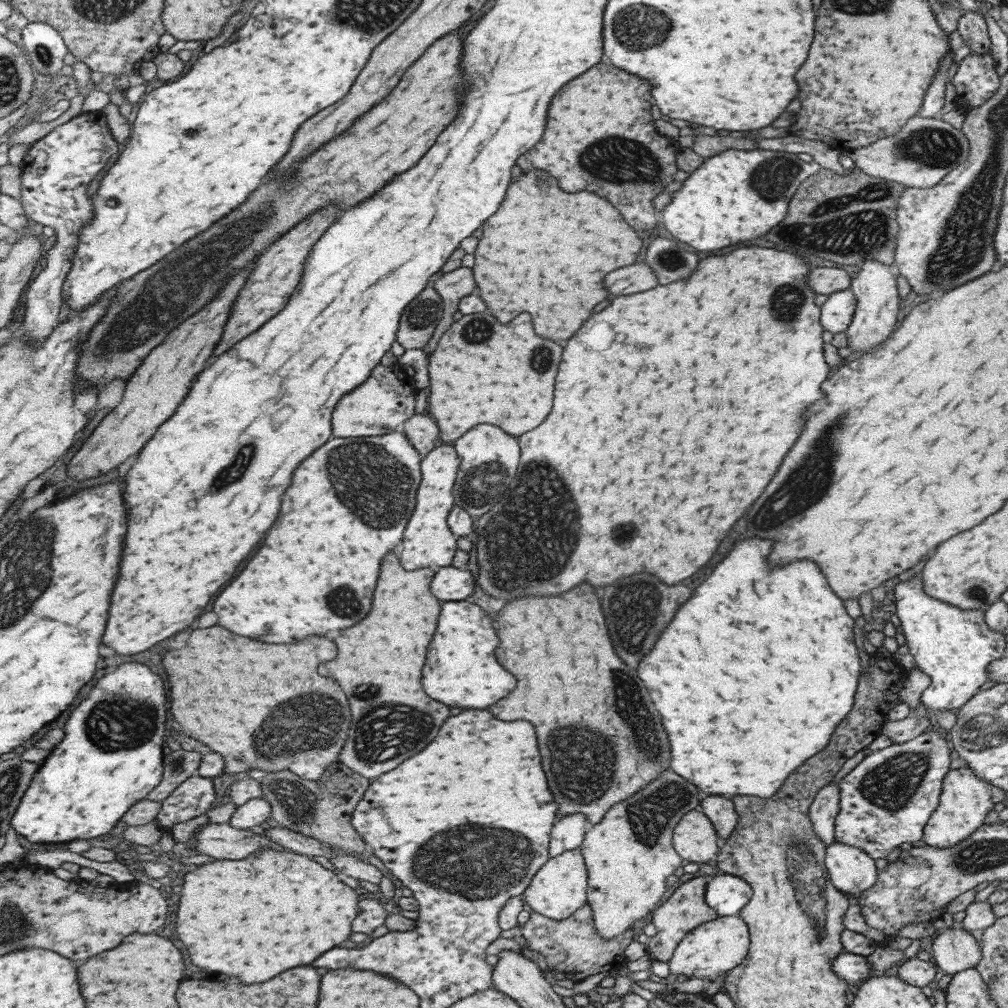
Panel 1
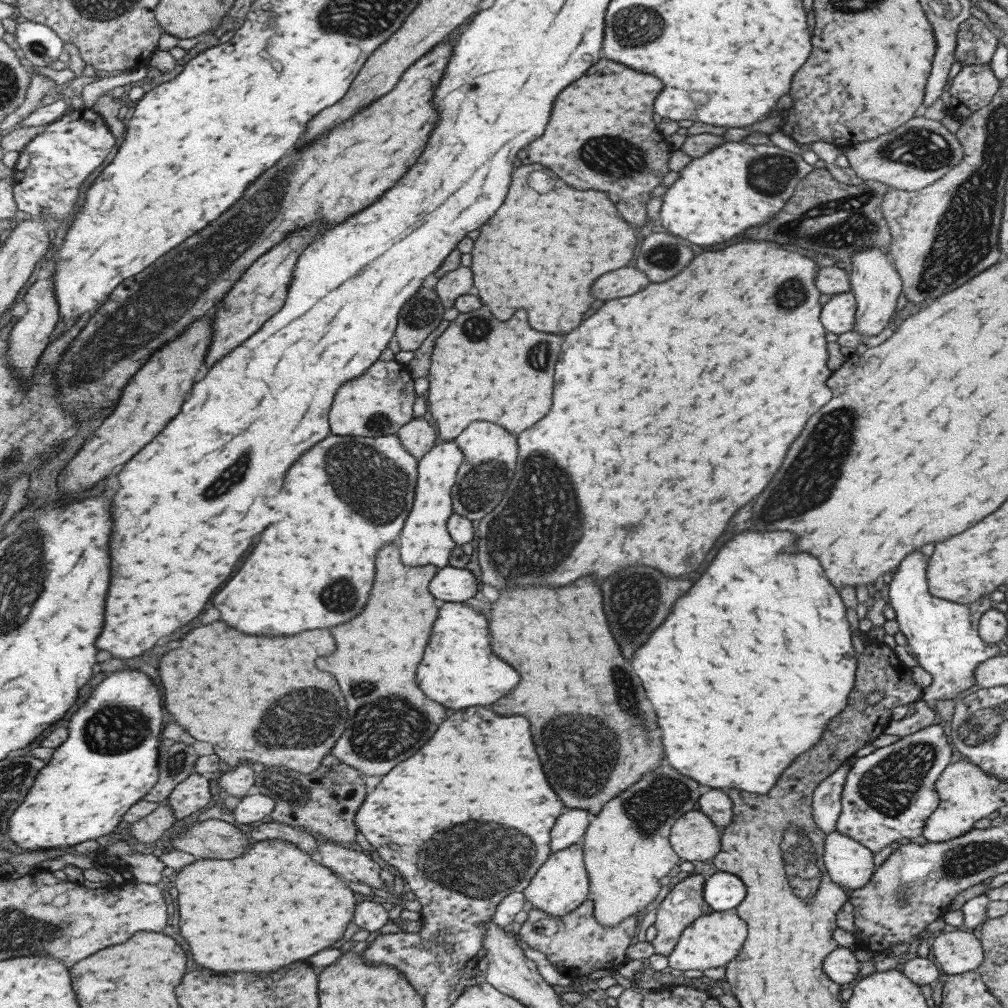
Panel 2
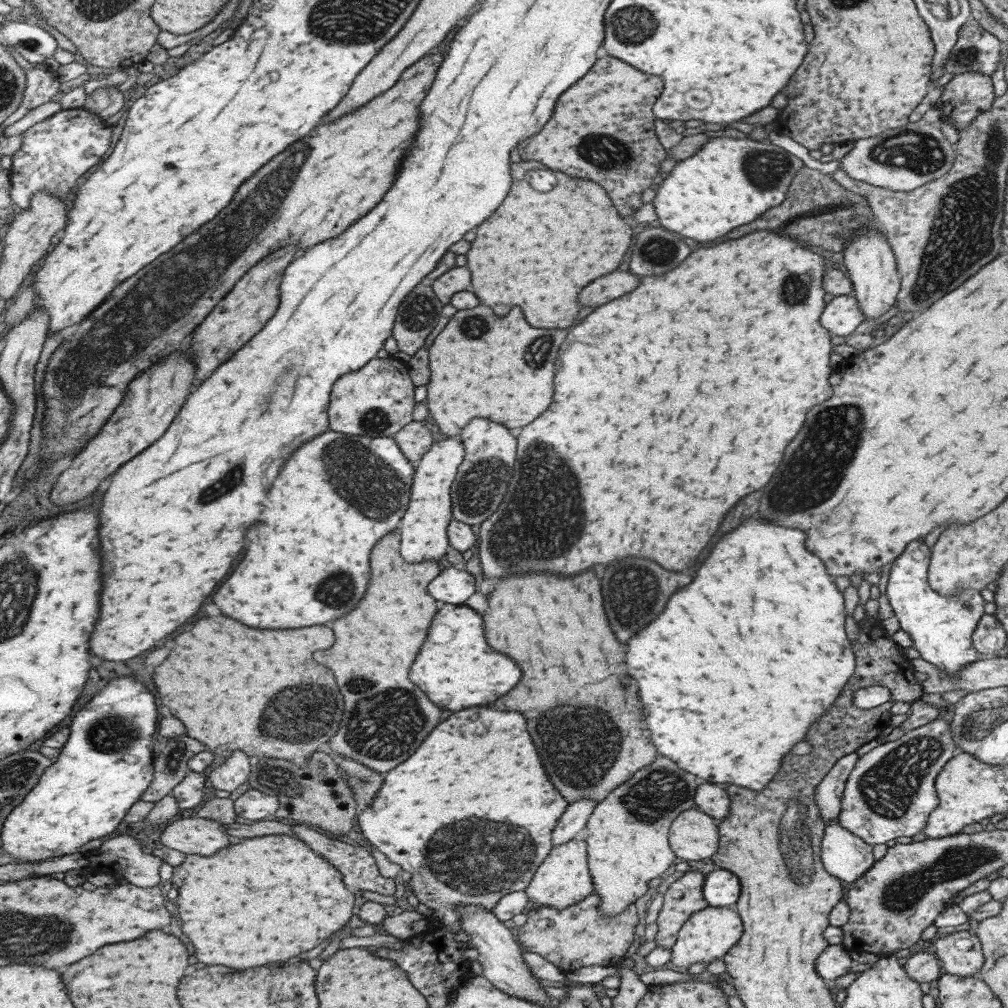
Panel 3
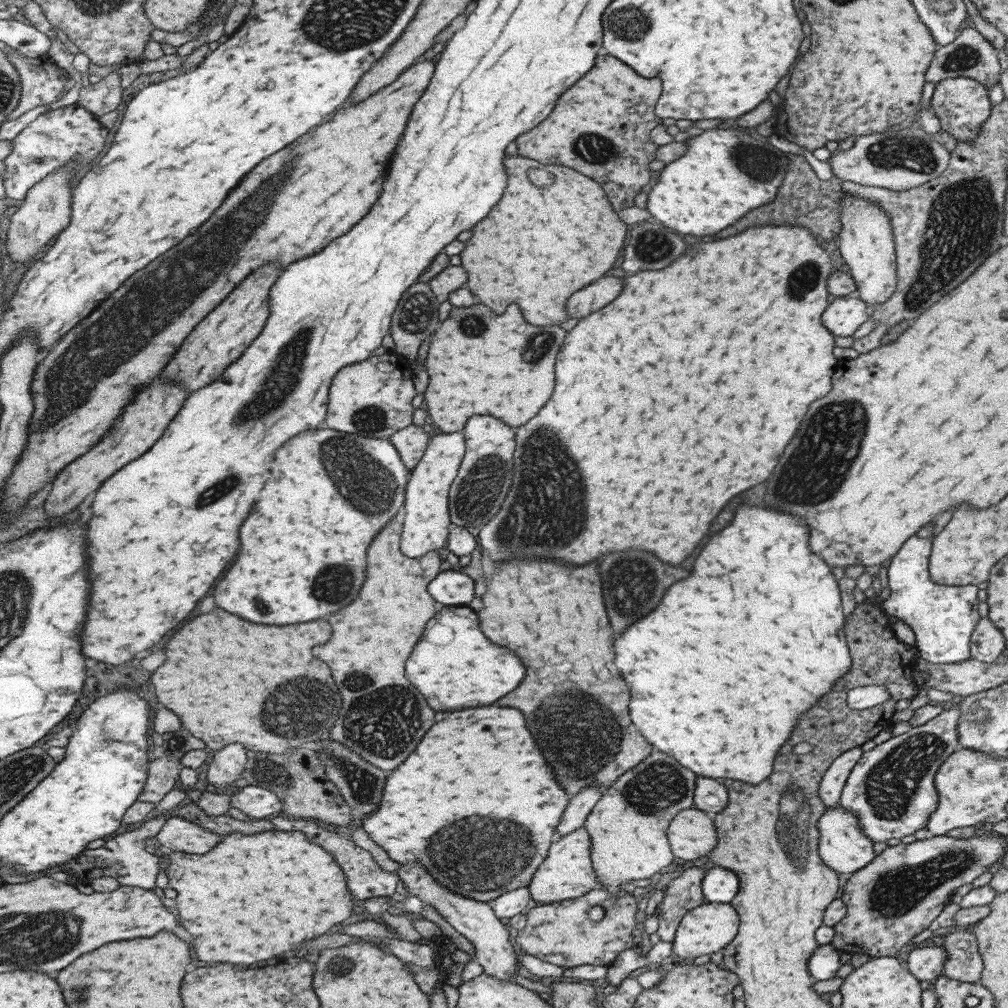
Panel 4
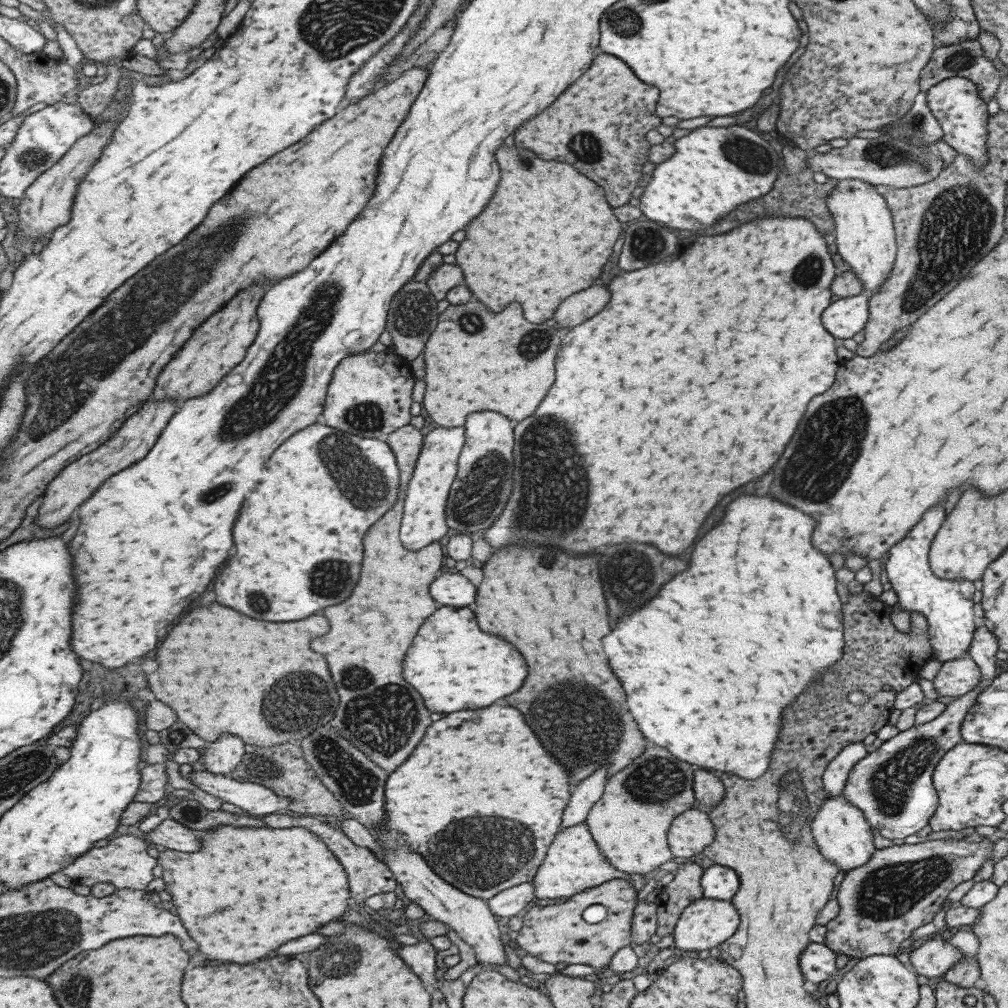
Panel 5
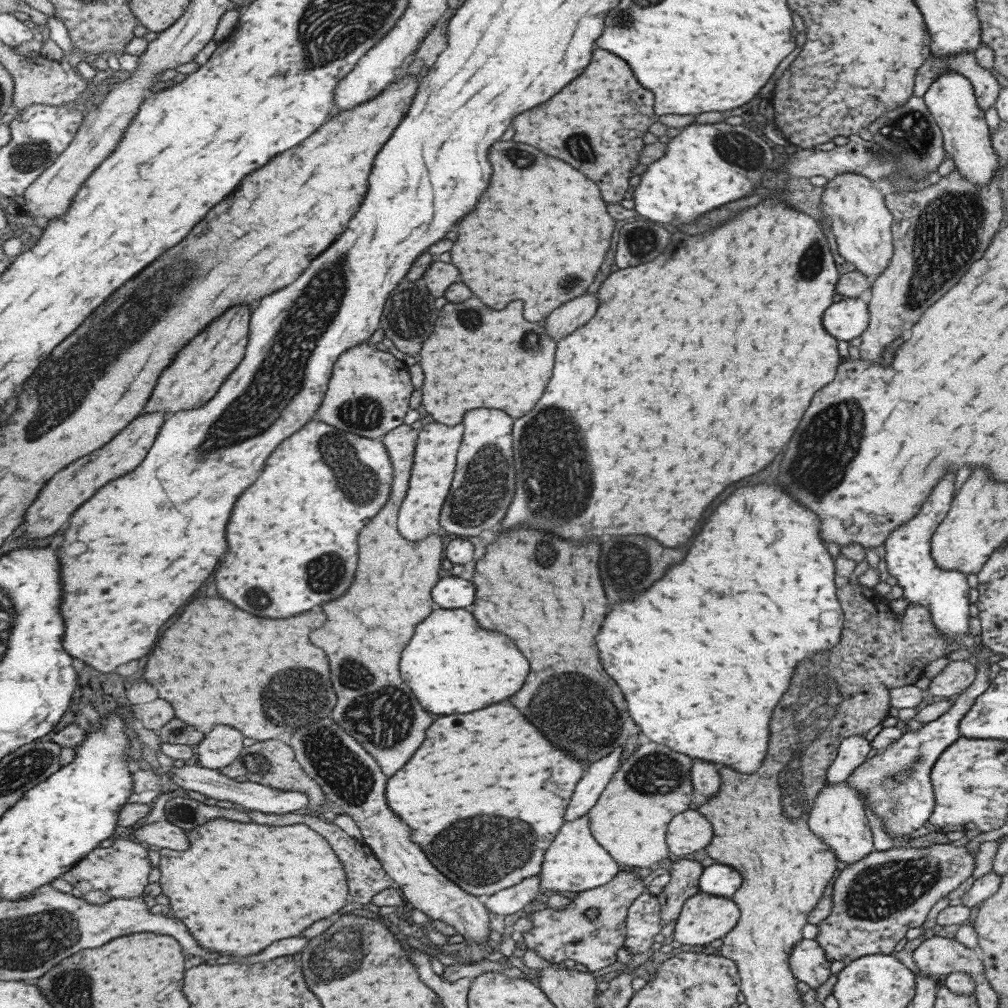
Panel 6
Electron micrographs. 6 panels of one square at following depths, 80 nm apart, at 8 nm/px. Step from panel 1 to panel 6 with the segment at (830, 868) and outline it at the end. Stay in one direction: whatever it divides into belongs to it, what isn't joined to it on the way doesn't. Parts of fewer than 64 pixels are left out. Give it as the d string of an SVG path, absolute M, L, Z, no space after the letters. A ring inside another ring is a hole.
M847 780L838 783L824 781L824 785L818 790L816 797L813 797L810 809L807 820L809 830L817 835L828 849L833 851L836 860L848 865L861 860L874 850L860 794L857 789L850 787Z

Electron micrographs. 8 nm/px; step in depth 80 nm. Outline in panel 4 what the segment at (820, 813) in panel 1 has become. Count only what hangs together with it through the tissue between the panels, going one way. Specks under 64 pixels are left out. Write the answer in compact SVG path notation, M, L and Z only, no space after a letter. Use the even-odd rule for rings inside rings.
M860 747L850 748L848 751L842 752L837 758L834 758L825 769L818 784L819 799L822 800L825 808L828 809L838 804L840 792L849 771L862 754L863 751L861 751Z

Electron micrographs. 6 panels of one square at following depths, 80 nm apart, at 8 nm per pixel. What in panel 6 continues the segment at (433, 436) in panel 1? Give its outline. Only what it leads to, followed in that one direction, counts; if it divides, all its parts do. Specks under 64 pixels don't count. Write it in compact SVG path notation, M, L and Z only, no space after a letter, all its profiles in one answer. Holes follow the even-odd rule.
M401 425L381 439L392 458L395 471L392 484L393 494L381 510L381 514L377 514L373 522L361 530L361 544L359 544L361 562L357 570L359 574L351 590L339 600L327 602L323 606L329 620L321 630L313 632L313 642L317 642L317 646L321 646L329 654L329 660L331 660L333 686L339 696L339 704L333 711L332 717L365 746L389 778L395 776L395 772L399 772L413 758L413 754L421 748L421 744L427 738L427 728L433 724L431 714L421 708L417 696L405 684L399 672L401 652L413 638L417 624L421 624L435 610L441 609L435 604L431 590L436 588L437 583L442 580L439 570L442 569L441 564L446 555L444 537L440 534L429 535L423 539L423 542L411 542L401 534L399 527L400 510L409 490L419 433L420 430L411 428L410 425ZM383 690L385 690L385 698L367 698L373 694L381 694Z

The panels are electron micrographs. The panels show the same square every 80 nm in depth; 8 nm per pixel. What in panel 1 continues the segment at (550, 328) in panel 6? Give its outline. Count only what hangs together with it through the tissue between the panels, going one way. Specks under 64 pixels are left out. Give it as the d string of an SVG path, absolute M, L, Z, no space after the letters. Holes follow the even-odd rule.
M631 264L631 266L613 270L613 272L605 274L605 290L611 296L649 290L657 284L657 280L649 268L650 266L645 266L645 264Z

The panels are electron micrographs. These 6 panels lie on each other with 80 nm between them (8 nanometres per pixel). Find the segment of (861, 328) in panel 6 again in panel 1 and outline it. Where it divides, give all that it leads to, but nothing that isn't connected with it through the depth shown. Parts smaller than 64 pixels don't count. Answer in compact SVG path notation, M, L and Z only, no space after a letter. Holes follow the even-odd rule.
M847 288L828 294L828 298L821 304L821 326L830 333L844 332L851 322L855 295Z

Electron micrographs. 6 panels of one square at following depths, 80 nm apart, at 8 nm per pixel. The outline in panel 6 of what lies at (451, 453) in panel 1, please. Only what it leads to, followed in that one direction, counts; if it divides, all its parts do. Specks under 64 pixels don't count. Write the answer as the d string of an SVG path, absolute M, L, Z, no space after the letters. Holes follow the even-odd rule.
M432 422L423 425L420 430L416 457L408 494L400 510L399 527L401 534L411 542L423 542L432 534L444 536L448 532L440 525L441 511L449 493L452 492L452 482L456 476L458 454L464 440L465 426L445 426L445 423Z

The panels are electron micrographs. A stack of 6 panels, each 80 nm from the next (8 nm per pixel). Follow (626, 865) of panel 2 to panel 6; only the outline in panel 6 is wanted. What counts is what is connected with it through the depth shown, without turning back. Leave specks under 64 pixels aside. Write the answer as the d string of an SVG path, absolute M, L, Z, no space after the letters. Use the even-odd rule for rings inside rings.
M648 741L637 745L621 762L587 812L589 828L592 837L619 866L647 868L668 855L664 837L667 823L689 808L693 792L689 784L691 760L665 745Z

